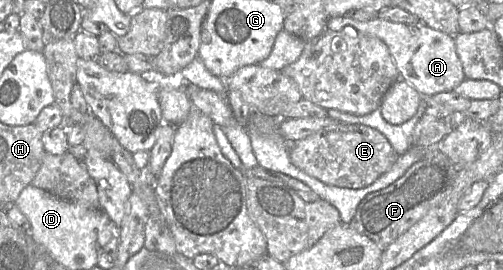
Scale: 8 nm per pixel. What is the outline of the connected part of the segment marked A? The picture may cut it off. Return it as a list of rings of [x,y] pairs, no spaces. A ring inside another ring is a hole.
[[[347,16],[332,17],[328,19],[326,29],[340,31],[347,26],[365,35],[381,39],[389,49],[400,79],[415,88],[423,98],[429,98],[439,92],[454,90],[466,78],[454,37],[449,34],[430,28],[421,22],[403,24],[379,17],[365,22]]]

